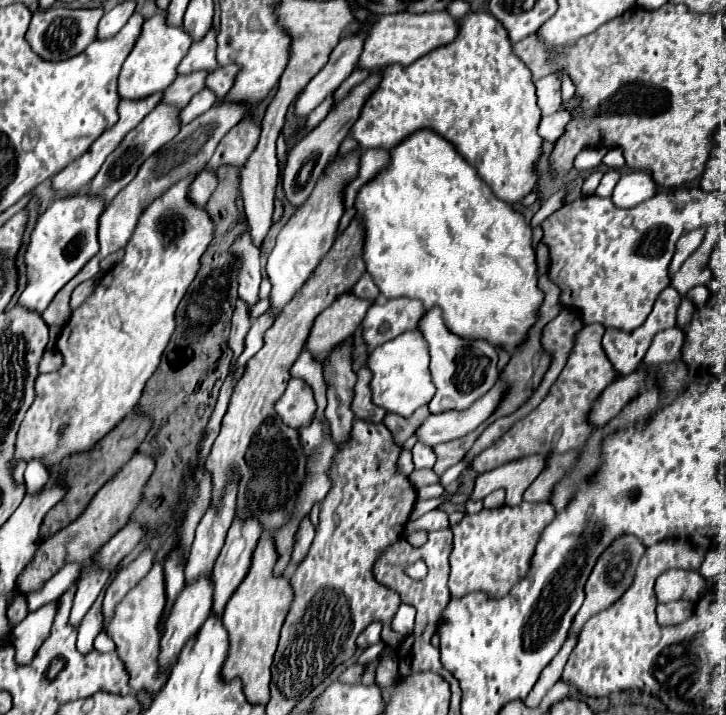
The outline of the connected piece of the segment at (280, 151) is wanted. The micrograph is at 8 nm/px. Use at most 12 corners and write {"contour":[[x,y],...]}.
{"contour":[[281,131],[276,143],[280,165],[280,178],[283,177],[287,161],[286,143]]}

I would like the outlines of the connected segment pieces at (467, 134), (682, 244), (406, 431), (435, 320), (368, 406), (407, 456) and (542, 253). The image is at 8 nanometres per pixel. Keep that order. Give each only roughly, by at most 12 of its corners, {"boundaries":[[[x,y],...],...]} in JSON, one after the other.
{"boundaries":[[[491,14],[387,66],[351,136],[433,130],[521,202],[543,144],[531,70]],[[703,228],[691,230],[679,238],[673,256],[671,274],[693,254],[703,242]],[[427,406],[403,420],[387,414],[383,424],[393,434],[395,444],[403,448],[405,440],[429,416]],[[439,308],[419,328],[437,394],[431,414],[465,410],[497,382],[497,350],[459,340]],[[371,370],[357,372],[351,410],[367,422],[381,422],[385,410],[371,402]],[[401,450],[397,472],[409,476],[413,472],[411,452]],[[543,242],[537,246],[539,274],[549,268],[549,248]]]}

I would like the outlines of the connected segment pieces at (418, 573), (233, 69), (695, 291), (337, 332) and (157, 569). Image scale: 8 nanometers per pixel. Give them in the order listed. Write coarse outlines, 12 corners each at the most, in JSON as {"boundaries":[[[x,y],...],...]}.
{"boundaries":[[[423,560],[409,564],[405,574],[413,580],[427,576],[427,566]],[[239,66],[217,68],[207,78],[207,88],[218,99],[232,88]],[[705,286],[689,290],[689,300],[697,308],[707,302],[709,290]],[[341,294],[313,324],[309,352],[353,336],[371,300]],[[163,566],[115,606],[107,634],[133,692],[157,694]]]}

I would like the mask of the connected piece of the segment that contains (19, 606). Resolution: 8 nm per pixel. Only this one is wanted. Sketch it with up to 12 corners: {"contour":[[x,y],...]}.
{"contour":[[25,596],[13,600],[7,610],[11,624],[19,624],[27,616]]}

